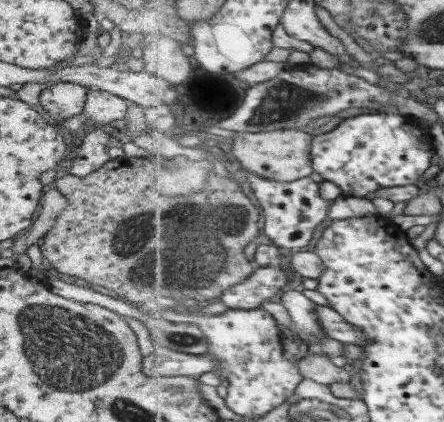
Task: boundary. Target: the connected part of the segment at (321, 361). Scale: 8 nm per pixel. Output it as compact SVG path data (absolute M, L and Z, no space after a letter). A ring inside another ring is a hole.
M311 353L300 360L302 376L305 379L316 380L322 384L330 385L340 382L350 384L352 372L348 372L346 367L340 368L327 355Z

